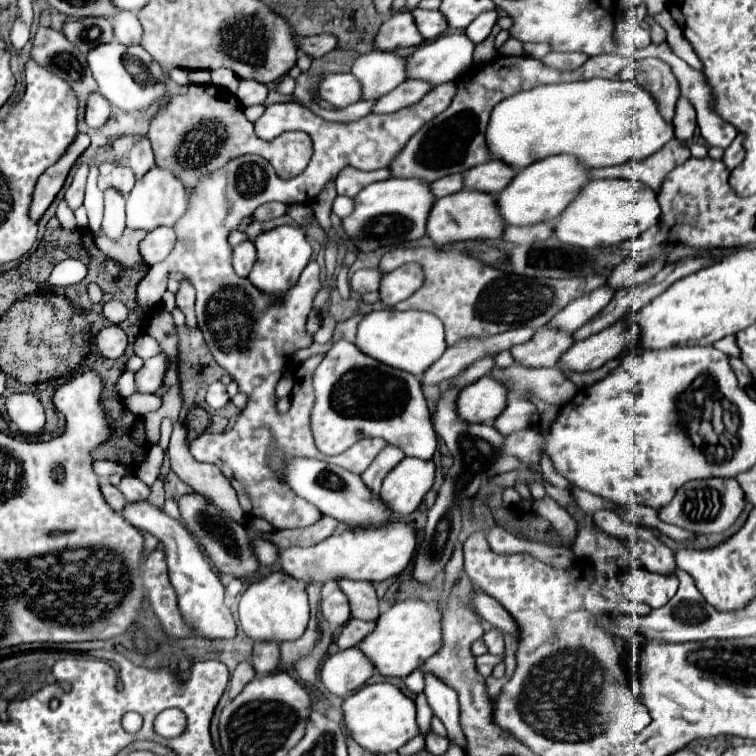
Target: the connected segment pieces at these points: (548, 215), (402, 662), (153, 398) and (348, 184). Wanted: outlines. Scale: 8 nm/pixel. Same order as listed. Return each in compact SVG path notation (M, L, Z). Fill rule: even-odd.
M553 155L517 171L515 179L497 195L497 205L507 225L533 225L557 219L575 199L579 189L591 181L587 167L575 155Z
M409 599L395 603L381 613L377 627L367 635L357 647L373 661L375 669L387 677L407 677L411 671L419 669L423 661L435 655L443 645L441 637L441 611L433 603L419 599Z
M135 393L125 399L125 407L135 415L147 415L161 407L161 397L155 393Z
M345 167L337 179L337 193L339 195L347 195L347 197L355 197L363 187L367 187L369 183L375 181L383 181L391 177L391 169L375 169L375 171L359 171L355 167Z

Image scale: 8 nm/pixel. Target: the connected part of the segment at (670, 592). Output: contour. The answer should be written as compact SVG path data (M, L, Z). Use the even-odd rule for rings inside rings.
M635 569L623 575L623 595L627 599L647 603L649 607L663 607L677 591L677 579Z

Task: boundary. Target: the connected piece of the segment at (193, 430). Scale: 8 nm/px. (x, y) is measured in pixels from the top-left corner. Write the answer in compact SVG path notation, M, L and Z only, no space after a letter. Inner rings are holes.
M191 409L187 413L187 445L199 437L211 425L211 417L205 409Z

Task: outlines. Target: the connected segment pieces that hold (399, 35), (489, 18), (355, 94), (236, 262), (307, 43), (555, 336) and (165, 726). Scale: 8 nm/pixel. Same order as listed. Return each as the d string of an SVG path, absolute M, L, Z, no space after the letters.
M397 11L381 25L373 47L379 51L395 51L399 47L417 47L421 43L423 37L415 27L413 15L409 11Z
M491 9L491 11L487 11L487 13L481 13L481 15L465 29L465 33L467 33L467 37L469 37L473 43L481 43L483 39L487 39L487 35L491 33L491 29L493 29L495 23L497 23L497 11Z
M329 73L321 79L317 87L321 99L329 101L333 107L341 109L361 99L361 83L351 73Z
M245 241L233 249L233 267L239 277L247 277L253 269L255 261L257 261L257 249L251 241Z
M315 35L315 37L299 37L299 49L307 55L311 55L313 59L323 57L325 53L333 51L337 47L337 39L335 35Z
M547 325L537 329L533 339L511 349L517 365L523 367L557 367L561 355L573 345L573 337L553 331Z
M167 709L159 713L159 717L155 719L155 731L163 737L181 735L183 729L185 729L185 715L179 709Z

